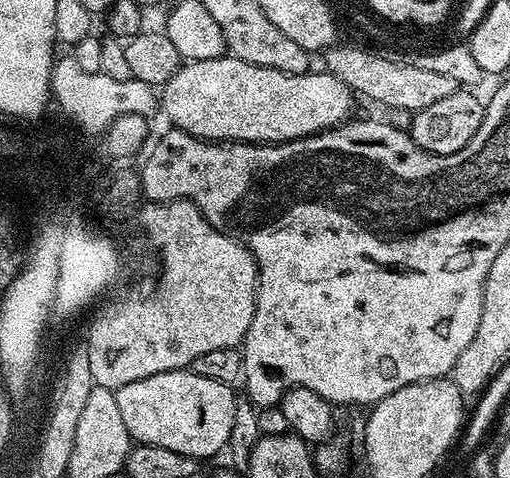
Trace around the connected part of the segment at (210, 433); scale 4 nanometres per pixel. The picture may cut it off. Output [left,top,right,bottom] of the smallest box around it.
[115,368,238,459]

